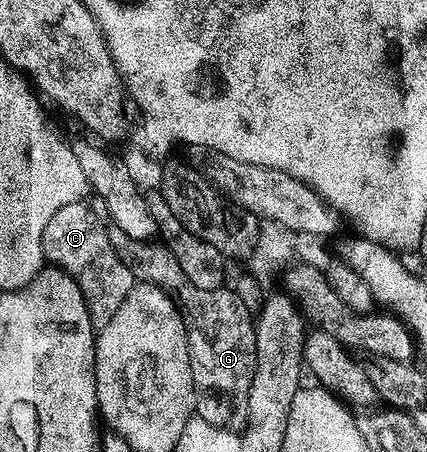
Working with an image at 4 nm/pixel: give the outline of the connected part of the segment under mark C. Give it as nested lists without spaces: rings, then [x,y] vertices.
[[[84,202],[66,204],[66,208],[58,208],[58,212],[54,212],[54,216],[50,216],[50,222],[46,224],[46,230],[42,236],[45,259],[53,267],[66,271],[81,286],[82,296],[86,300],[90,312],[92,328],[97,332],[106,328],[106,324],[110,324],[114,320],[114,314],[118,312],[118,308],[122,308],[122,302],[126,300],[126,296],[132,291],[134,285],[130,268],[120,259],[114,244],[110,244],[109,227],[104,226],[105,219],[101,218]]]

